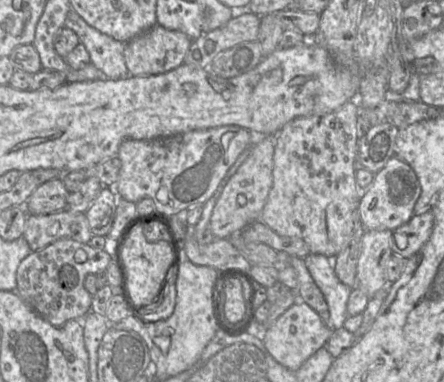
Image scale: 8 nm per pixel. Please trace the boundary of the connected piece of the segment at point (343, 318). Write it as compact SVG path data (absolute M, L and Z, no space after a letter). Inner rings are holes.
M310 253L303 259L312 279L327 302L330 327L333 330L344 327L349 332L356 333L362 324L363 315L348 316L347 301L352 288L343 284L337 277L333 259L314 253Z

